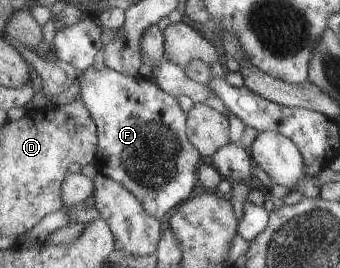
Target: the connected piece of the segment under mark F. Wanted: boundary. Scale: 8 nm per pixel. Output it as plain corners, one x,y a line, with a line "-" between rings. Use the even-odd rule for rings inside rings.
95,63
81,72
79,83
79,96
97,123
99,145
93,161
97,171
124,184
144,203
145,209
153,217
167,221
180,204
193,196
199,185
198,170
202,155
189,139
186,128
188,112
181,107
178,97
167,93
153,76
131,77
122,70
107,65
97,67

